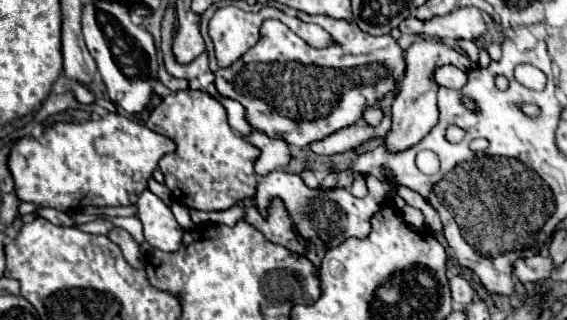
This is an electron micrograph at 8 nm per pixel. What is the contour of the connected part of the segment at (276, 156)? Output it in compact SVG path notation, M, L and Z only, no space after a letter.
M253 131L249 137L245 137L251 145L261 149L261 157L255 163L255 173L259 177L275 171L275 169L285 169L287 163L291 161L289 145L283 139L271 139L263 131Z

